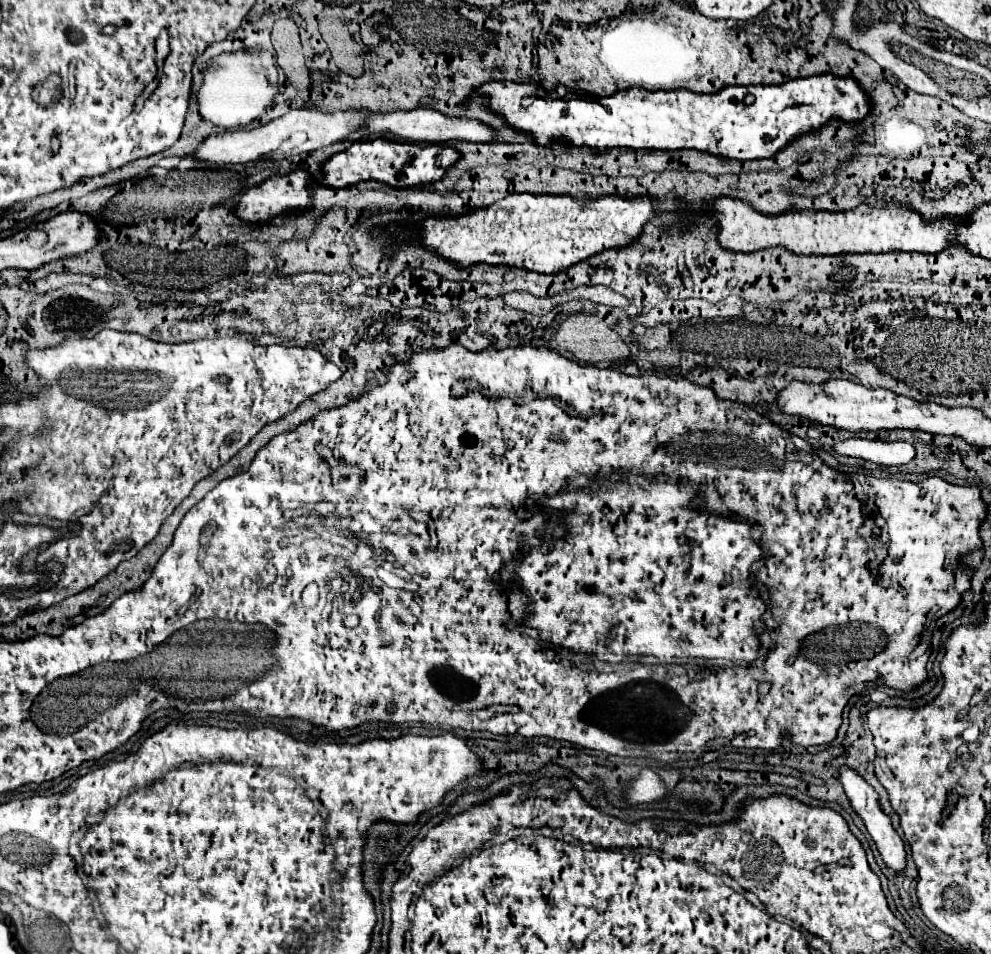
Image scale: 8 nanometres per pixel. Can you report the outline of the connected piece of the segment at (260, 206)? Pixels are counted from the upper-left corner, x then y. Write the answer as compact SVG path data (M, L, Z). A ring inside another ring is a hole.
M294 170L284 176L272 174L242 194L234 204L234 214L244 222L268 222L290 208L306 208L310 202L308 182L310 174L304 170Z

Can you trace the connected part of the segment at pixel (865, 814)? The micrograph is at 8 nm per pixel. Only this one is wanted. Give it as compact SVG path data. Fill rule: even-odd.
M840 768L840 782L844 784L844 792L846 792L848 800L850 800L852 810L862 818L862 822L864 822L864 826L866 826L870 838L874 840L876 850L880 852L884 864L886 864L888 868L892 868L894 872L902 872L902 870L906 868L906 850L904 850L904 842L902 842L900 836L896 834L896 830L894 830L890 818L888 818L888 816L882 812L882 808L878 806L878 794L874 792L874 788L872 788L870 784L866 784L866 780L860 778L852 768Z

